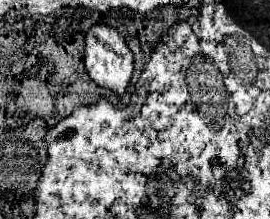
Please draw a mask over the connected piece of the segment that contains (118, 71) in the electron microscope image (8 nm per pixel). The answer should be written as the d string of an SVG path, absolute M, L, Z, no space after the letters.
M95 23L85 35L85 69L97 85L123 95L133 73L133 53L125 37L105 23Z

